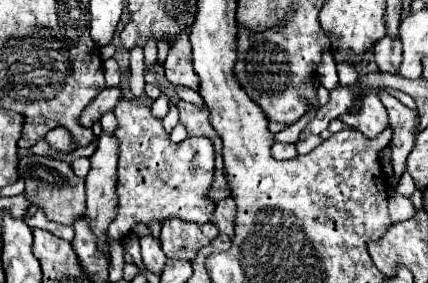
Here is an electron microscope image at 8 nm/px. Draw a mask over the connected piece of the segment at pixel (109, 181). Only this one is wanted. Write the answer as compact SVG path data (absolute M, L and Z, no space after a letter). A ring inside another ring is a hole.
M101 131L97 151L91 155L91 171L85 179L87 183L87 219L97 233L99 243L105 241L105 229L109 221L117 215L117 161L119 161L119 141L113 133Z

